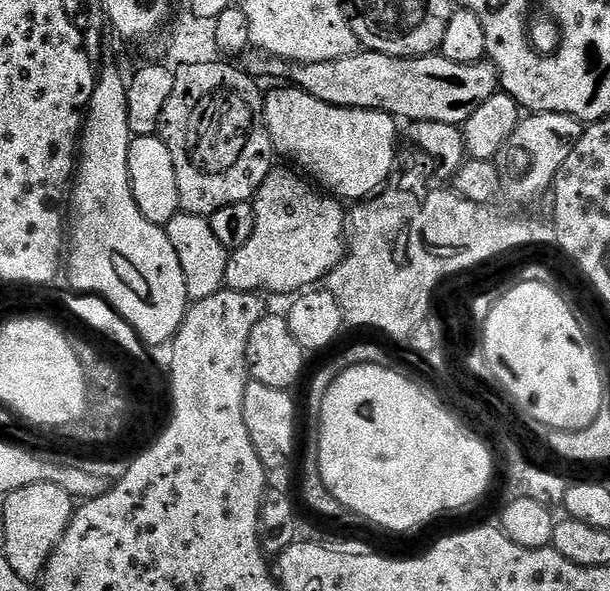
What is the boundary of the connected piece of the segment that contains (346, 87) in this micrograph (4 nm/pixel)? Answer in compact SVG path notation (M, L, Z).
M362 49L356 54L330 62L285 62L282 58L271 57L266 57L264 61L261 70L267 77L282 78L285 81L282 83L292 84L296 89L315 96L315 100L323 100L323 104L352 110L381 110L398 120L406 118L416 124L437 122L460 127L471 116L471 112L479 108L479 104L491 100L491 96L499 90L497 69L492 62L482 60L475 64L455 64L455 60L447 60L440 52L422 58L396 58Z

